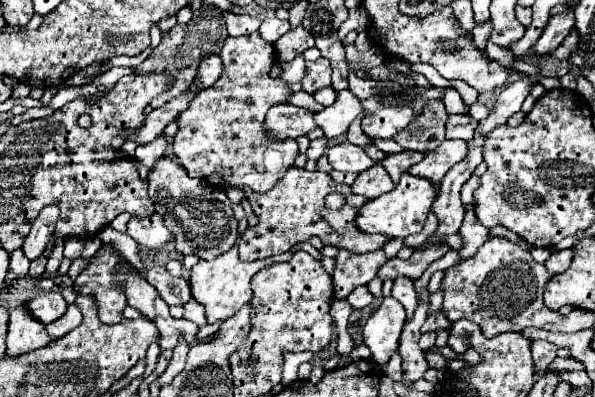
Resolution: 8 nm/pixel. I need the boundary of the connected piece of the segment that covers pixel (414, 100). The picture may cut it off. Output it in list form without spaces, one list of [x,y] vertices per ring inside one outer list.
[[[350,73],[348,77],[350,83],[350,91],[360,99],[364,111],[368,111],[368,117],[364,117],[362,121],[362,131],[372,137],[372,139],[390,139],[394,133],[398,133],[400,129],[404,129],[414,115],[426,105],[428,99],[442,99],[442,95],[446,93],[446,89],[424,89],[424,87],[402,87],[396,85],[394,81],[370,81],[370,79],[360,79],[354,73]]]

